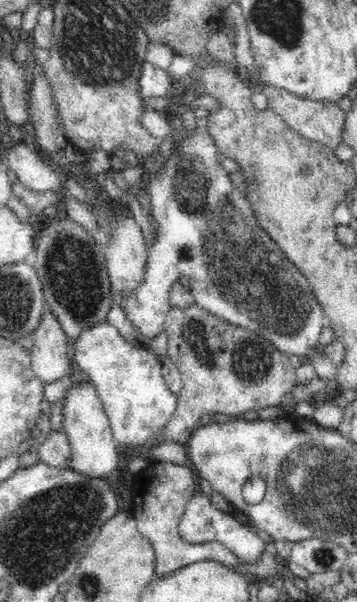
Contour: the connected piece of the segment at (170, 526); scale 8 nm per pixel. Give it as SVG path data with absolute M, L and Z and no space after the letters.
M157 461L155 465L147 465L138 474L134 474L134 482L131 487L133 505L131 514L136 519L138 530L153 544L154 578L167 577L183 567L201 561L217 561L229 568L242 565L234 553L222 543L208 542L206 545L193 545L181 537L179 521L181 521L181 516L191 495L196 493L193 470L190 463L173 465Z

